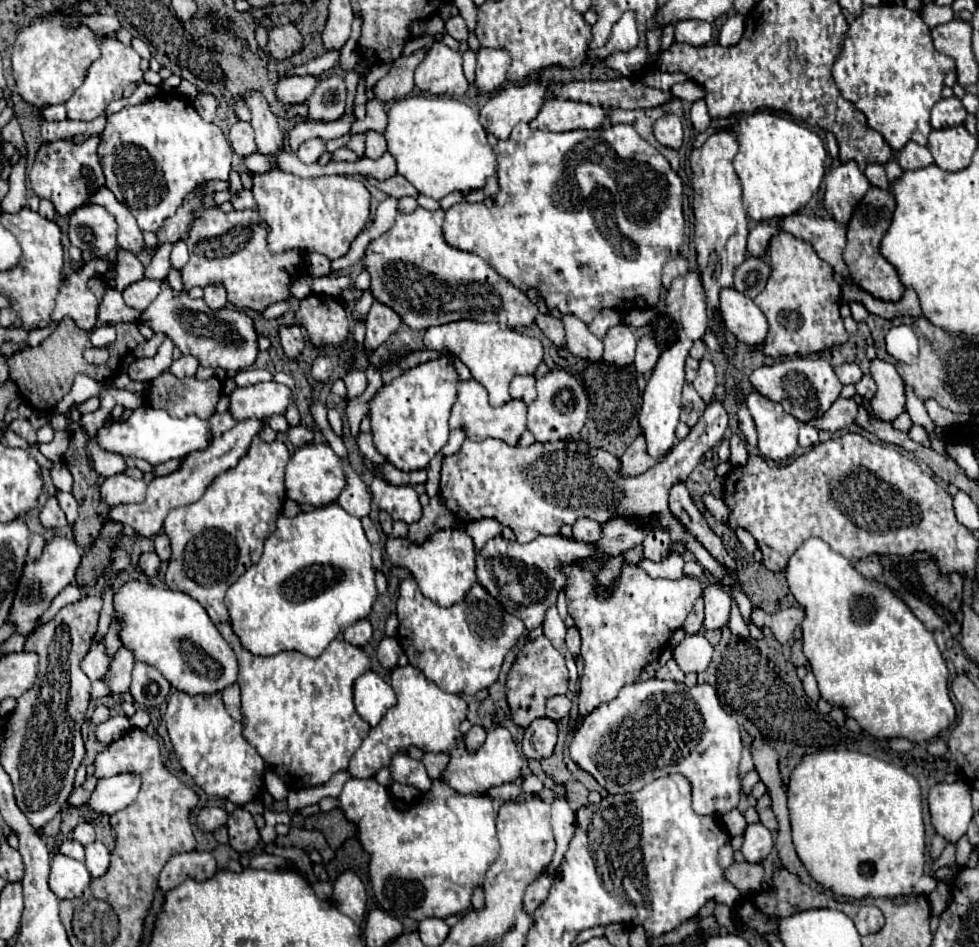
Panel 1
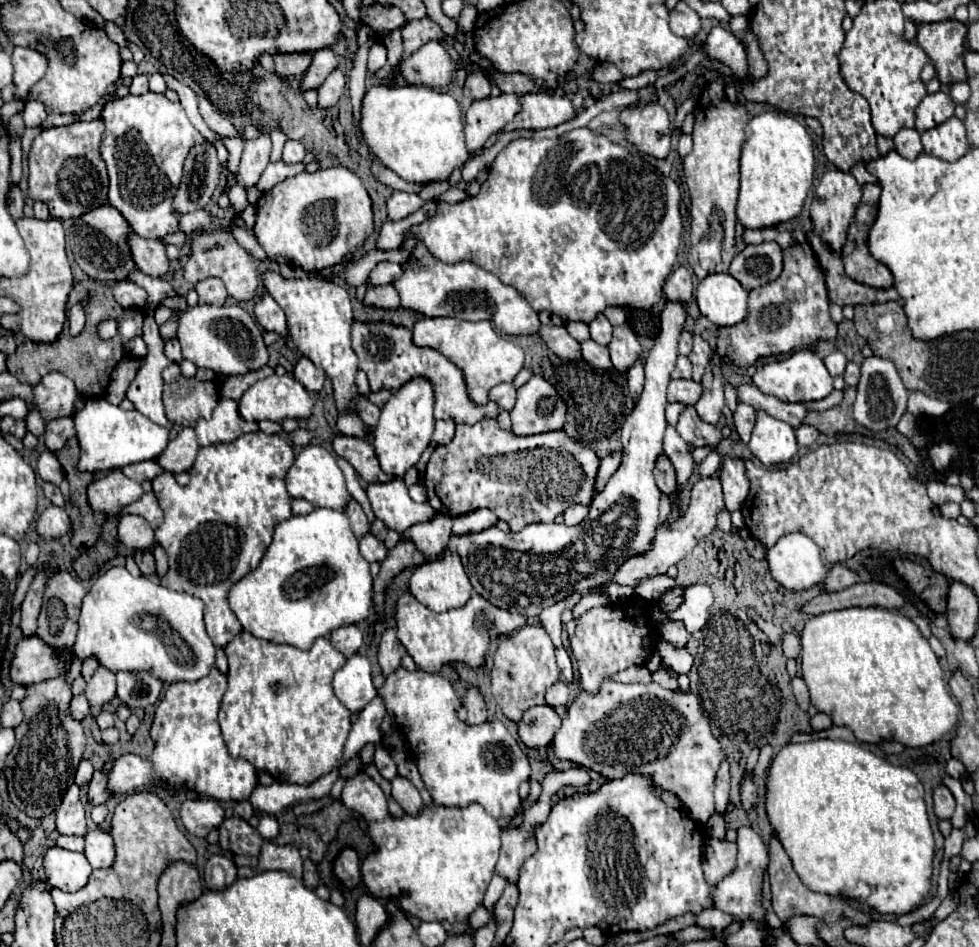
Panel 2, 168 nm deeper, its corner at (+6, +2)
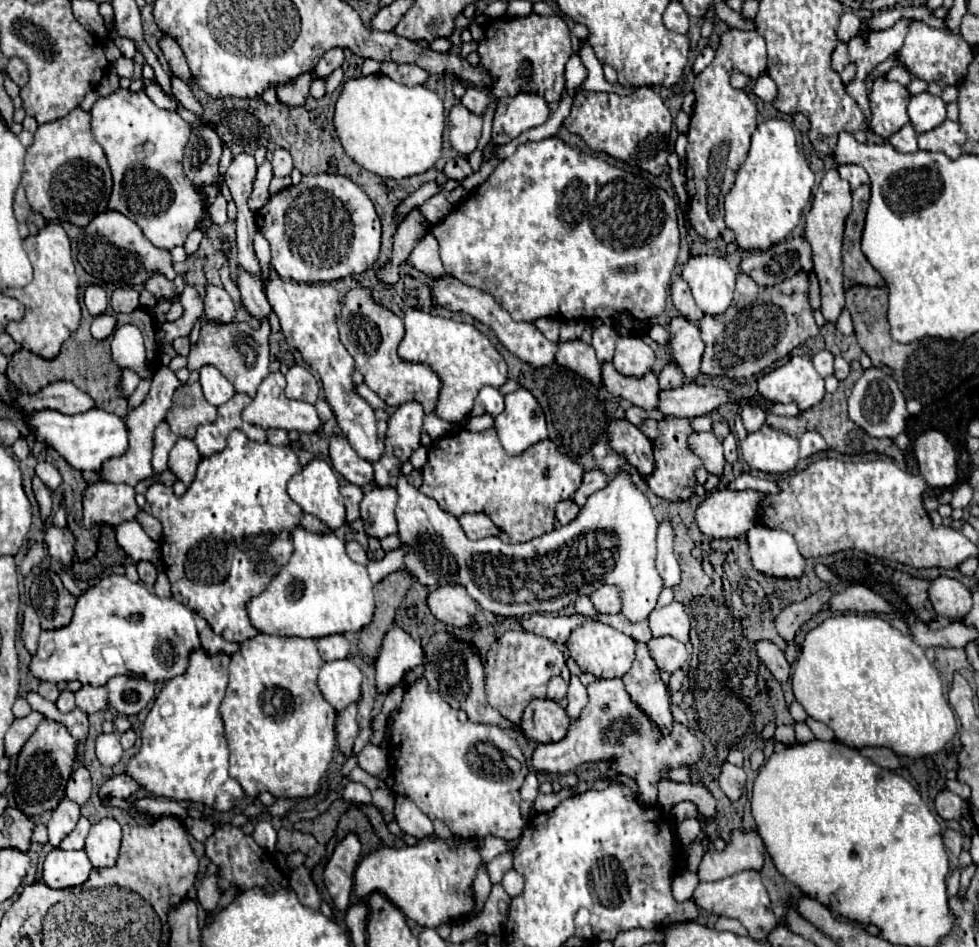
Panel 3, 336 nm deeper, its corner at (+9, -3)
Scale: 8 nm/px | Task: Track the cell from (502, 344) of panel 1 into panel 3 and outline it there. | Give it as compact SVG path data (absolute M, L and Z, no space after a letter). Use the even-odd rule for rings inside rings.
M421 308L405 312L405 338L399 344L399 356L407 362L421 362L433 368L441 380L437 398L437 416L447 422L461 422L473 408L473 400L483 386L499 388L507 382L507 364L485 334L467 322L429 314Z

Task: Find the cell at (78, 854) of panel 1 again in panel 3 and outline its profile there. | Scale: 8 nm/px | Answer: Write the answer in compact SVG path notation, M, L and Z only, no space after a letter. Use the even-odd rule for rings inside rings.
M81 816L79 822L77 822L77 826L75 826L75 830L61 842L59 848L63 848L63 850L81 850L85 846L85 838L87 838L89 826L91 826L89 820Z

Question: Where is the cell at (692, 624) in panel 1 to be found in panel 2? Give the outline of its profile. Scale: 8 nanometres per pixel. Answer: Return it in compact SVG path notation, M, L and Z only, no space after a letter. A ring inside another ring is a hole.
M668 621L668 623L664 623L664 625L660 627L660 633L662 633L662 637L664 637L666 641L670 641L670 643L676 645L676 647L686 645L688 639L690 639L688 631L684 631L684 623L680 623L680 621Z

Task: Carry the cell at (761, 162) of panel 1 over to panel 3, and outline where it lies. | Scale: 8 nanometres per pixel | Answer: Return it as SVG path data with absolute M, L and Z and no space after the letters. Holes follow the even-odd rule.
M785 120L761 122L751 136L747 160L737 172L733 188L725 196L725 224L735 234L735 246L743 252L765 250L785 240L799 224L811 200L813 172L795 144L793 124Z

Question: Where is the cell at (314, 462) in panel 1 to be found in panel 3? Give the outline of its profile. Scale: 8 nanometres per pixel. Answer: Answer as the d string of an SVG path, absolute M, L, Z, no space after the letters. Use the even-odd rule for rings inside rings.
M311 460L289 482L289 496L303 512L317 516L329 530L345 524L345 506L333 468L325 460Z

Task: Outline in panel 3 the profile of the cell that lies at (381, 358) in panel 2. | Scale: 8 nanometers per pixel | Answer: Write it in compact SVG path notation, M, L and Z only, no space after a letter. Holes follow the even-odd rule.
M353 288L343 296L341 312L337 314L337 328L343 346L355 360L355 368L365 376L365 384L375 394L379 394L391 406L401 406L409 400L417 400L425 412L435 410L439 376L425 364L405 362L397 356L403 320L381 302L377 302L369 288Z

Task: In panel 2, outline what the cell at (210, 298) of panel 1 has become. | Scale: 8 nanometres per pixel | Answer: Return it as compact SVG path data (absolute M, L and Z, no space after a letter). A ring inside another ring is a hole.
M204 279L204 281L198 281L196 283L196 291L198 291L198 297L200 297L200 305L224 305L228 293L226 293L226 287L220 279Z

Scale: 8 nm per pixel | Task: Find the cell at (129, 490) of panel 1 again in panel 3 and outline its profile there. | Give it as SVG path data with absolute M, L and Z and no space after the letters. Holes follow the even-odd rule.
M95 482L83 492L83 526L109 524L119 526L121 522L133 520L139 512L135 504L135 490L129 484Z

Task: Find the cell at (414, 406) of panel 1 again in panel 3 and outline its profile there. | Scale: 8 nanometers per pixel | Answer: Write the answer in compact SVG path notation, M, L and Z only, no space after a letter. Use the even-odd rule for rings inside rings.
M405 402L389 418L389 432L385 438L385 454L375 468L375 484L379 488L395 488L397 474L405 460L421 446L421 424L423 424L423 406L419 402Z

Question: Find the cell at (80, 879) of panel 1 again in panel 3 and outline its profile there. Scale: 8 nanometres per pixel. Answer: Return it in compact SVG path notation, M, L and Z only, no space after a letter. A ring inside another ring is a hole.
M53 848L43 862L43 882L51 888L73 888L89 878L93 864L85 850L61 850Z

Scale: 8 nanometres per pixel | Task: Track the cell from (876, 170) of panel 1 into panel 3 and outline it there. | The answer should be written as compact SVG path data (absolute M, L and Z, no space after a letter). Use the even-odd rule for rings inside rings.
M853 164L839 166L839 174L851 184L851 190L859 188L861 184L869 184L869 176L861 166L853 166Z

